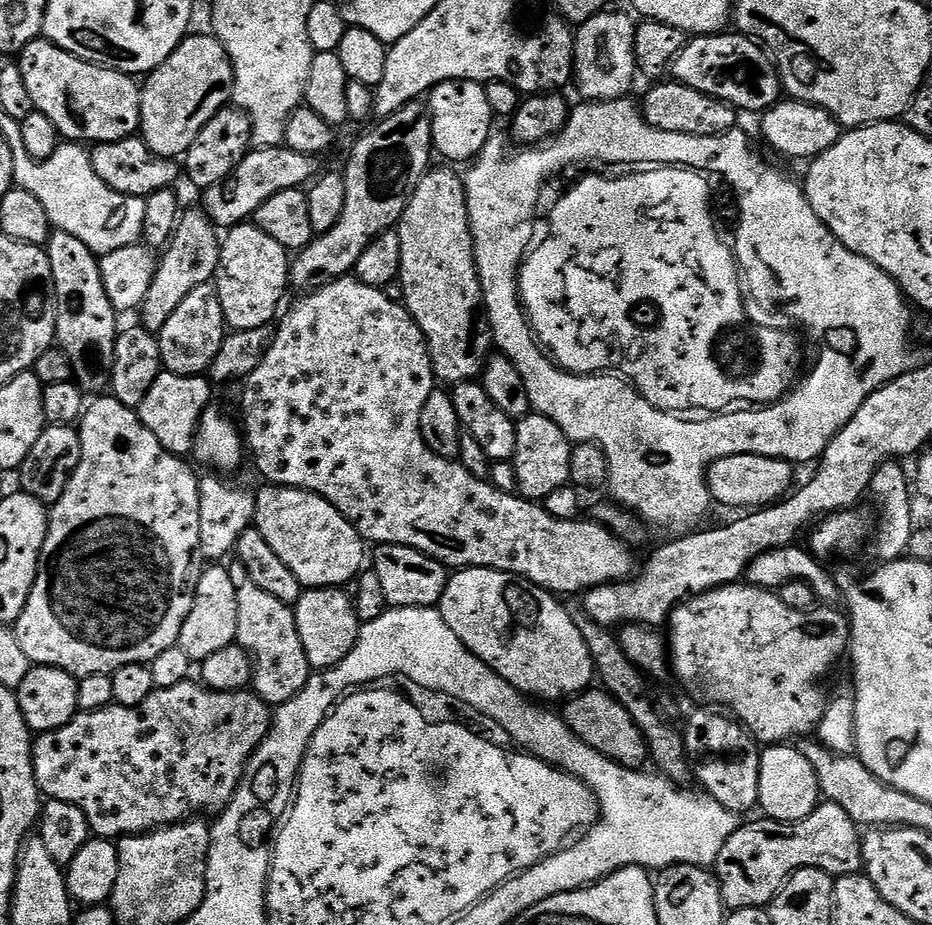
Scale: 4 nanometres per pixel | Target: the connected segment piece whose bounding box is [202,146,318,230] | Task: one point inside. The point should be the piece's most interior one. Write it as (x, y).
(263, 172)

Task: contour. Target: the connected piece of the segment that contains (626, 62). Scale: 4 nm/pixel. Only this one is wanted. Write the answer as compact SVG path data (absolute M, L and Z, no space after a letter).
M614 10L596 13L579 25L573 39L573 83L586 102L623 99L636 78L637 66L634 52L636 24L624 14Z

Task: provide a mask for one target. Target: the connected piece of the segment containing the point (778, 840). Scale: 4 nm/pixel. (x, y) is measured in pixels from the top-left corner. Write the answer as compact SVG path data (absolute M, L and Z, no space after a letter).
M821 802L807 818L793 824L759 819L753 824L741 823L716 859L714 871L725 909L764 908L785 882L803 868L817 868L834 878L855 876L863 869L862 832L842 806Z

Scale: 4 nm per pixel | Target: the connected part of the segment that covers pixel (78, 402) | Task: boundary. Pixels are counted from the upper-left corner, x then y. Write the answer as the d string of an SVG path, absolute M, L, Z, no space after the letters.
M72 380L44 385L42 410L45 421L51 426L45 427L42 438L34 442L34 450L30 450L30 454L26 454L26 458L20 463L18 475L20 475L19 487L23 492L30 494L36 500L41 500L46 506L51 506L58 498L62 498L72 477L72 471L80 461L79 431L75 427L67 428L67 424L75 425L84 415L85 407L86 393Z

